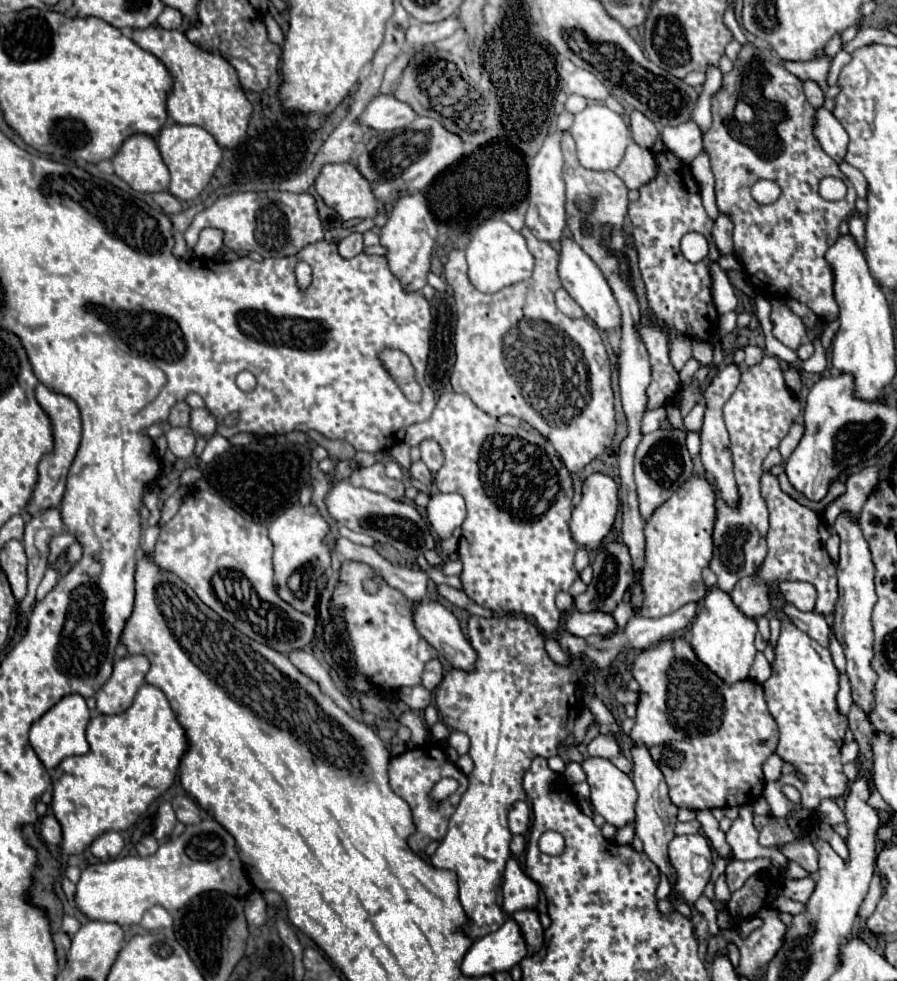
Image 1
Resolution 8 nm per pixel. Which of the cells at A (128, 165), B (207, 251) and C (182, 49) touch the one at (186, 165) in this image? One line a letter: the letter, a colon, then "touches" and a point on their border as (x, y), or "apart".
A: touches (163, 163)
B: apart
C: touches (203, 129)

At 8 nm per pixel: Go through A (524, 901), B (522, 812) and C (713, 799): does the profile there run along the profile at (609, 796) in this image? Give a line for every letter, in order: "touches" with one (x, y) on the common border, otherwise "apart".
A: apart
B: apart
C: apart

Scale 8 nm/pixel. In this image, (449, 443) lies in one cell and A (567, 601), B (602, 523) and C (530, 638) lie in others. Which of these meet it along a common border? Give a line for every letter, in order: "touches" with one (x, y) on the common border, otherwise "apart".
A: touches (555, 602)
B: touches (569, 528)
C: touches (526, 619)

